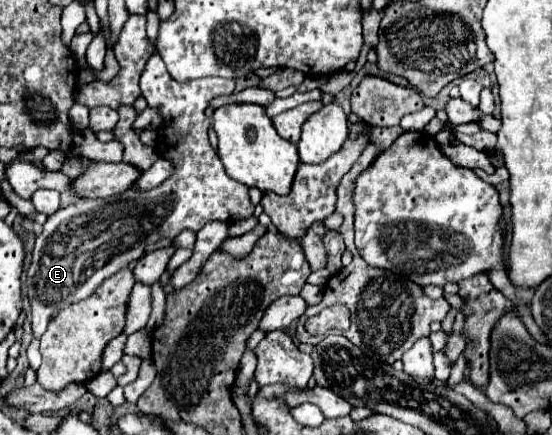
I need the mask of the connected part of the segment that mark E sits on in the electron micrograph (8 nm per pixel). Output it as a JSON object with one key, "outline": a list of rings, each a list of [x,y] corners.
{"outline":[[[152,54],[142,72],[140,88],[148,106],[156,106],[164,118],[156,142],[162,156],[176,160],[176,176],[158,188],[128,188],[128,192],[118,196],[80,200],[48,216],[42,232],[36,236],[32,262],[26,270],[26,280],[30,280],[26,284],[26,296],[32,308],[34,336],[26,354],[32,368],[40,366],[38,342],[52,316],[92,296],[108,276],[144,256],[148,244],[162,238],[172,240],[184,228],[198,232],[210,220],[232,222],[254,214],[248,186],[226,174],[218,154],[208,142],[210,120],[204,116],[204,110],[212,98],[232,94],[234,84],[234,80],[224,78],[200,78],[180,84],[168,74],[160,56]]]}

